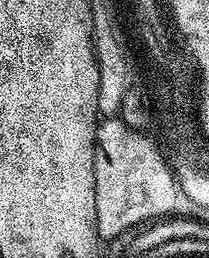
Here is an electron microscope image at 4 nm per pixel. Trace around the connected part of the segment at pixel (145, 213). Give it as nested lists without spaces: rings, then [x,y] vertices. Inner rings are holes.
[[[119,116],[103,118],[95,127],[95,200],[99,204],[100,230],[110,236],[122,229],[134,231],[134,226],[150,218],[163,218],[174,210],[188,209],[189,206],[188,195],[172,181],[164,151],[152,139],[127,126]]]

